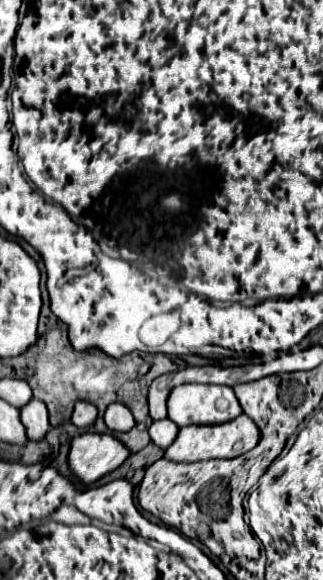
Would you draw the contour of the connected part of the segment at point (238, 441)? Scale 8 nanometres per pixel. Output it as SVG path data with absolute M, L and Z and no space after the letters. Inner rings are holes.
M243 413L241 417L235 417L233 421L221 423L221 425L187 425L179 429L179 435L175 443L165 449L165 459L175 463L195 463L195 461L207 461L207 459L233 459L247 451L251 451L259 443L259 429L257 425Z

